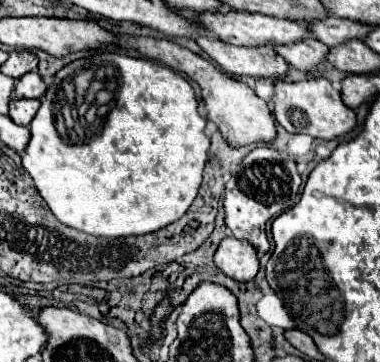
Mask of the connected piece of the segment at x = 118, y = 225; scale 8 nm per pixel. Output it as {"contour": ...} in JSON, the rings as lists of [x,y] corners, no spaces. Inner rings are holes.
{"contour":[[[103,52],[103,54],[95,54],[91,58],[75,60],[69,66],[65,66],[61,72],[57,72],[55,86],[49,86],[47,94],[41,98],[41,108],[37,110],[37,114],[35,114],[35,118],[33,118],[29,128],[31,128],[31,140],[29,140],[25,156],[23,156],[23,168],[35,180],[35,186],[37,186],[39,194],[43,196],[43,200],[47,202],[49,210],[65,226],[71,226],[71,228],[75,228],[79,232],[85,232],[85,234],[103,236],[103,238],[143,236],[143,234],[149,234],[153,230],[165,228],[167,224],[179,220],[189,210],[193,198],[197,196],[197,188],[199,188],[201,176],[203,176],[203,166],[205,166],[207,154],[209,154],[209,138],[203,132],[205,120],[197,112],[197,100],[195,100],[195,92],[193,92],[191,84],[181,74],[171,70],[169,66],[163,66],[163,64],[157,64],[157,62],[151,62],[151,60],[145,60],[145,58],[123,56],[123,54],[117,54],[117,52]],[[79,74],[81,76],[89,76],[89,78],[85,78],[87,88],[83,86],[83,96],[77,96],[77,102],[69,104],[61,84],[63,84],[65,78],[75,78]],[[73,108],[77,110],[77,116],[71,114]]]}

